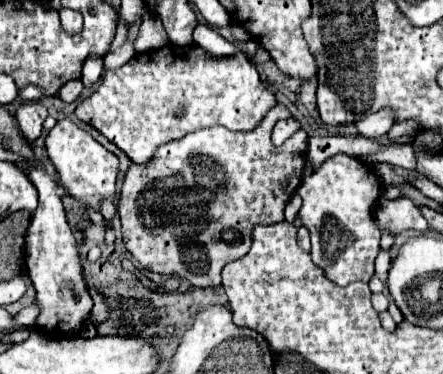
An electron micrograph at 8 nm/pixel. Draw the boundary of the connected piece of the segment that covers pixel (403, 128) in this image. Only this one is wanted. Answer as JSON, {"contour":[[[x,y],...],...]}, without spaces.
{"contour":[[[406,120],[406,122],[398,122],[392,126],[392,130],[388,132],[388,136],[392,140],[398,140],[400,136],[416,136],[422,128],[414,122],[414,120]]]}

